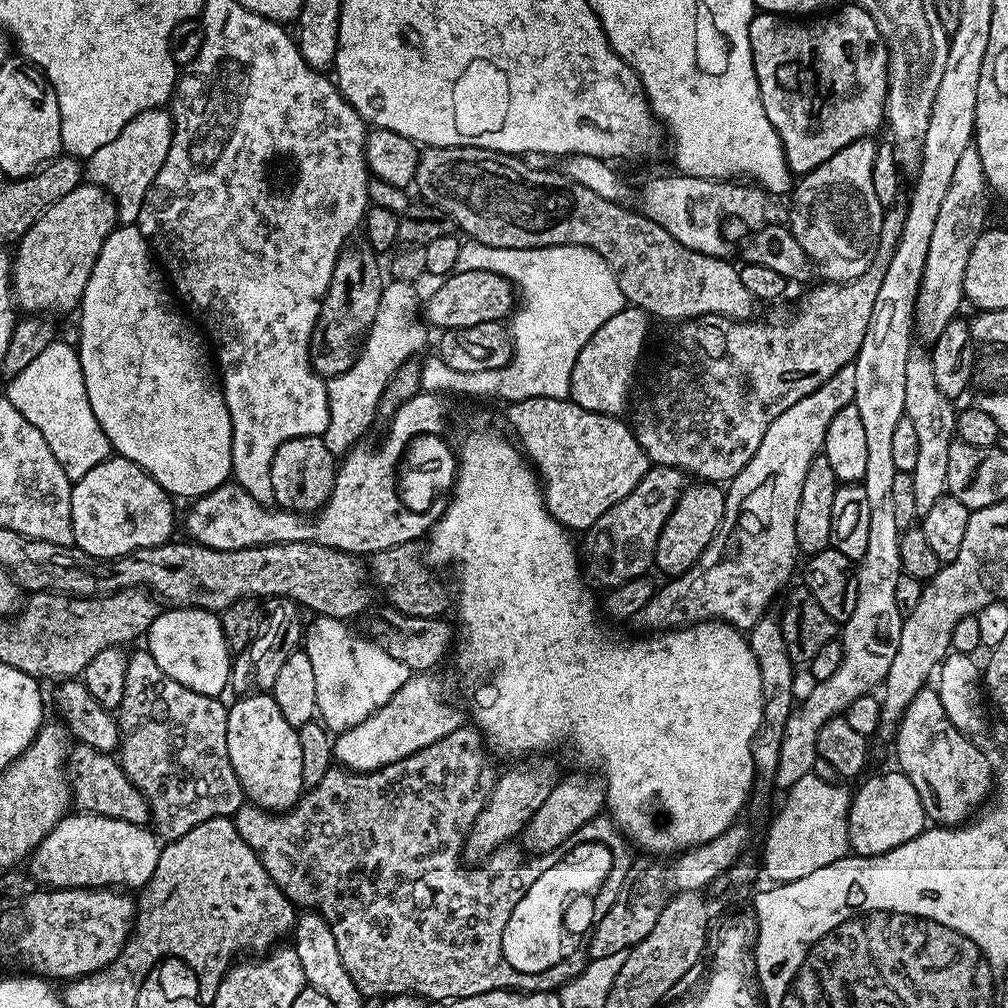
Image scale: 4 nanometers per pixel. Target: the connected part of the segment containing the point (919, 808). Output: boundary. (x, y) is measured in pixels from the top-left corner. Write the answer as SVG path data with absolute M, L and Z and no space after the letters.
M899 770L880 772L877 776L870 777L860 789L852 792L852 805L848 811L848 846L855 855L881 856L883 852L889 852L910 842L925 831L925 828L926 817L918 790L914 790L910 778L906 778Z

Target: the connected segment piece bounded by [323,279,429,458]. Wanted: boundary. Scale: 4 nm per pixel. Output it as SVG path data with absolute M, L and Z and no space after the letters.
M389 279L378 302L378 314L362 341L362 347L346 374L338 374L327 381L330 402L330 422L324 431L324 441L333 456L340 458L365 439L368 427L378 420L380 400L388 383L401 366L409 363L424 348L429 329L423 319L416 320L421 311L422 296L416 293L417 285L410 281Z

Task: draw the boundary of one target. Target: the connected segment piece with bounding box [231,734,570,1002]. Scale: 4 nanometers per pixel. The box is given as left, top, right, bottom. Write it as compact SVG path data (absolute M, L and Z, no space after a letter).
M453 734L442 738L438 742L426 746L421 752L415 752L412 756L399 760L396 764L387 764L375 772L355 773L351 770L330 770L324 775L322 782L318 782L316 788L307 789L296 801L296 805L286 812L279 814L267 812L266 809L259 808L254 803L245 802L236 811L236 815L231 817L242 842L246 842L246 846L250 846L250 850L254 850L254 854L262 862L266 874L270 874L270 878L286 894L286 898L301 909L319 912L320 917L330 926L330 930L334 930L334 942L338 942L338 950L342 954L342 966L346 966L354 986L358 986L358 990L366 998L372 998L372 996L387 998L412 993L423 997L428 1002L439 1002L470 998L474 994L501 990L551 992L559 989L570 975L569 969L564 969L564 966L557 966L547 974L520 973L503 958L502 934L512 910L522 900L522 896L528 892L532 883L553 864L553 859L546 854L526 855L519 845L510 842L495 849L487 859L475 865L474 870L469 871L466 868L468 866L462 859L465 835L478 818L479 812L484 808L484 804L492 792L498 768L492 765L491 758L493 759L493 757L485 751L485 741L479 735L476 735L477 737L464 735Z

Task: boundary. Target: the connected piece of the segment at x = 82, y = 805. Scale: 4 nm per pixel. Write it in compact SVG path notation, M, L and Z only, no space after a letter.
M76 746L71 749L68 758L68 786L72 790L72 804L81 812L92 812L96 816L105 816L106 818L118 818L131 824L141 826L147 825L150 820L148 803L146 798L130 782L130 778L122 770L119 759L115 755L107 752L99 752L93 748Z

